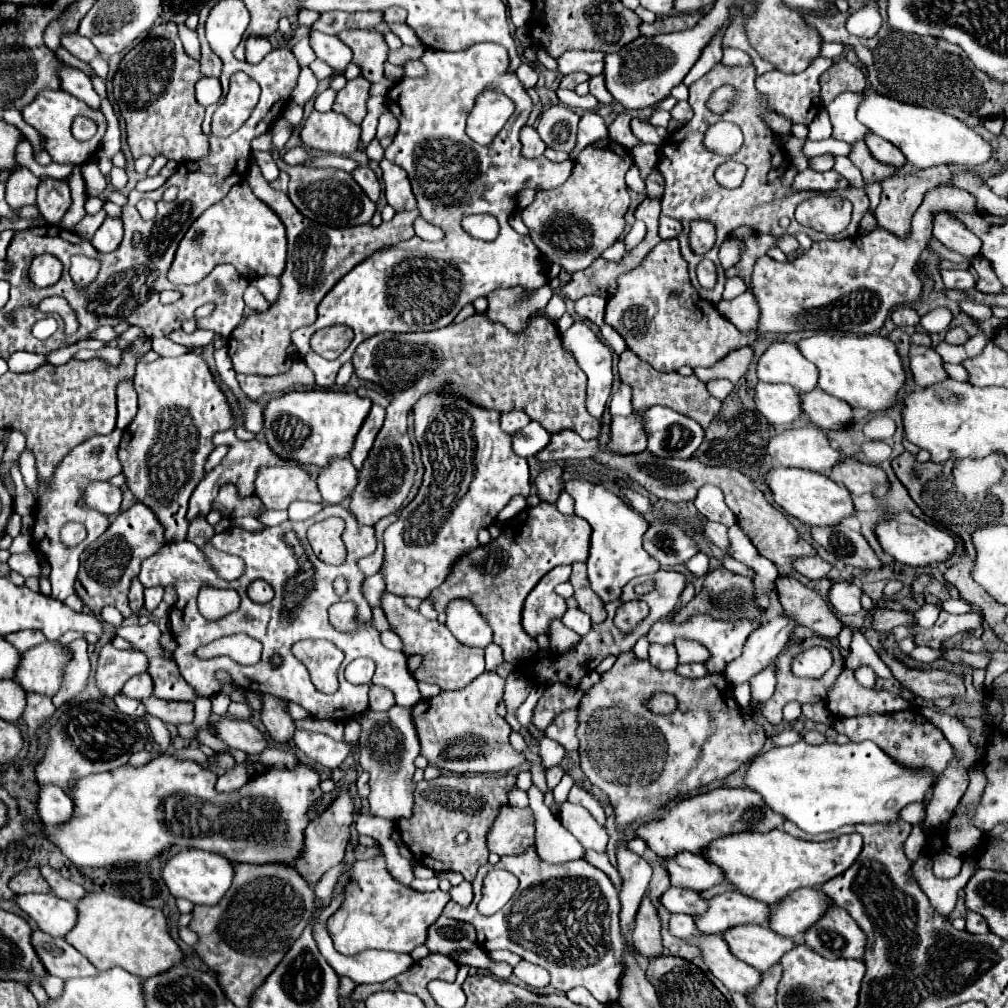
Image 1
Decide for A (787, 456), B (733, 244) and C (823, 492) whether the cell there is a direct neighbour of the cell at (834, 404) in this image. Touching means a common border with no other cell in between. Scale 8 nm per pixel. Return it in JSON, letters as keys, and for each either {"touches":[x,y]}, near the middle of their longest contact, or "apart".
{"A":{"touches":[819,428]},"B":"apart","C":"apart"}

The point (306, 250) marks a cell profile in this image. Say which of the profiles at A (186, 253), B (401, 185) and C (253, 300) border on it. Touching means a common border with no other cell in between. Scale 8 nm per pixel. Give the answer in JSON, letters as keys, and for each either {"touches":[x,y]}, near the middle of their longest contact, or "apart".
{"A":{"touches":[278,218]},"B":{"touches":[406,210]},"C":{"touches":[261,311]}}

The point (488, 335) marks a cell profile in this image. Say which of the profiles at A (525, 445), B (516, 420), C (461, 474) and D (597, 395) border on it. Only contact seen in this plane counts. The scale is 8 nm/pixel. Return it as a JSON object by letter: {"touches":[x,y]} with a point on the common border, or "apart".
{"A":{"touches":[542,426]},"B":{"touches":[518,410]},"C":{"touches":[457,397]},"D":{"touches":[584,374]}}

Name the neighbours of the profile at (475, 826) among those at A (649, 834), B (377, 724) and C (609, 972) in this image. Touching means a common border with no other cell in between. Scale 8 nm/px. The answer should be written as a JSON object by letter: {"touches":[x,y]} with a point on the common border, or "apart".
{"A":"apart","B":{"touches":[411,808]},"C":{"touches":[477,871]}}

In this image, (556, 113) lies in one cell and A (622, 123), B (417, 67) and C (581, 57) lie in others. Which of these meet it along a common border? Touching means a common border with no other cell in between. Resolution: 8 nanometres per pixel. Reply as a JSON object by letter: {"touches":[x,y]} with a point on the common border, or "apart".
{"A":"apart","B":"apart","C":"apart"}

